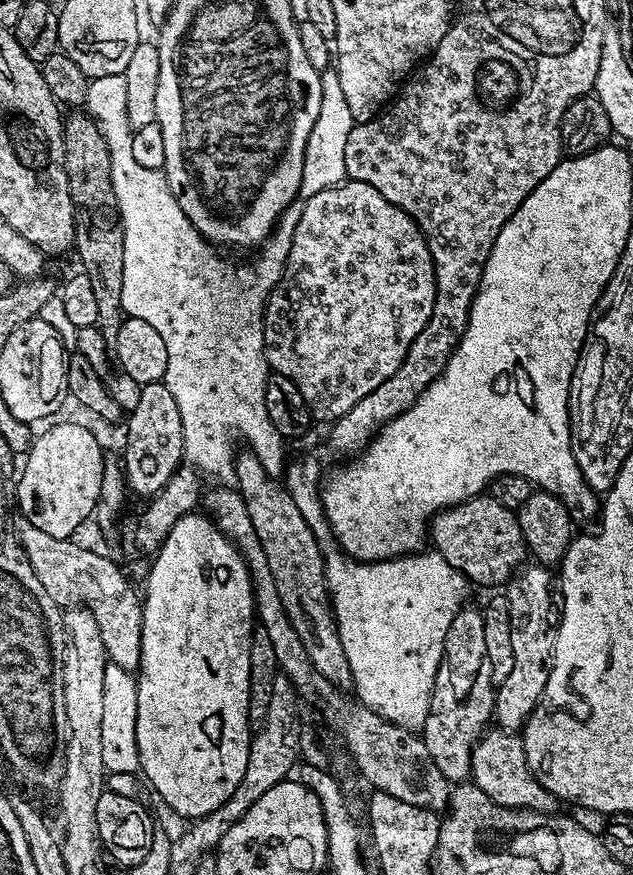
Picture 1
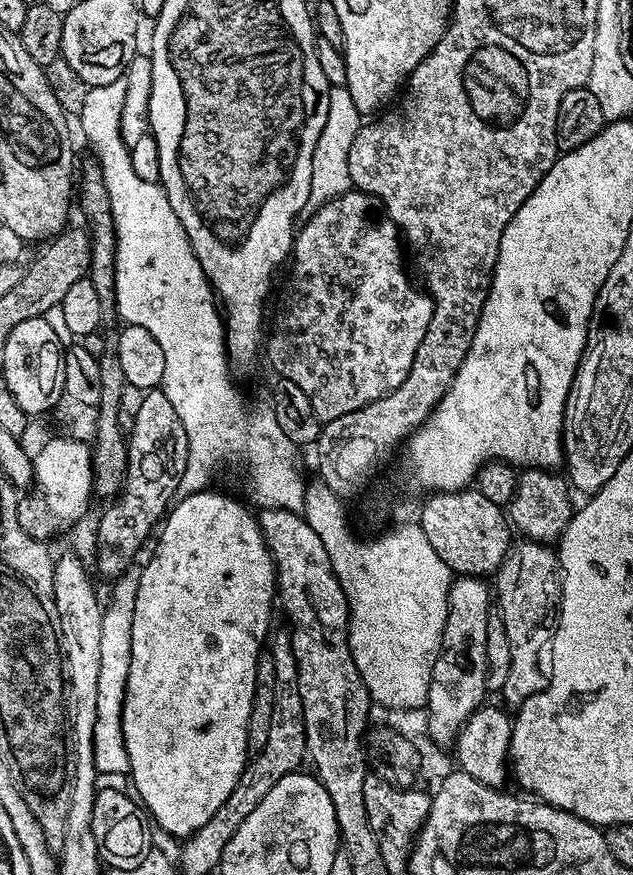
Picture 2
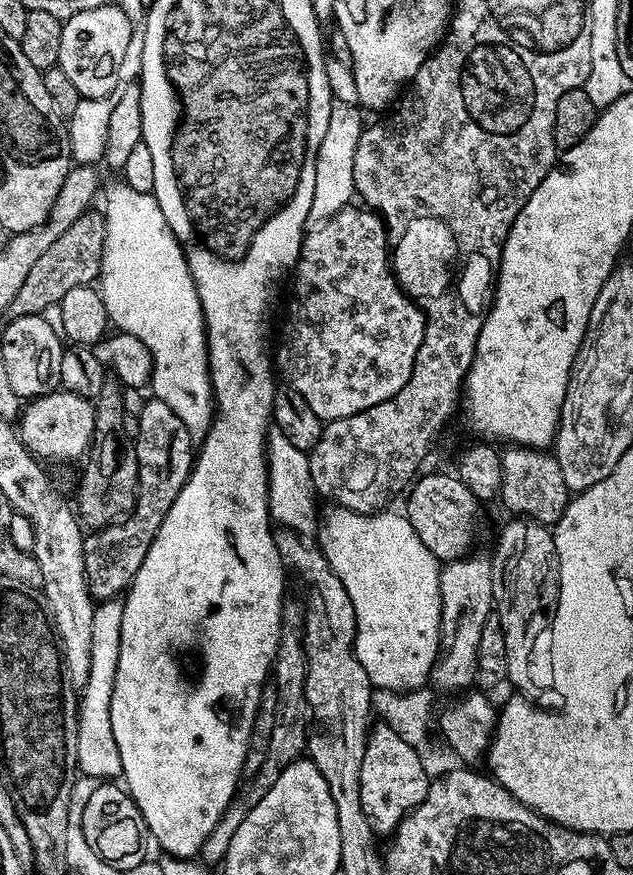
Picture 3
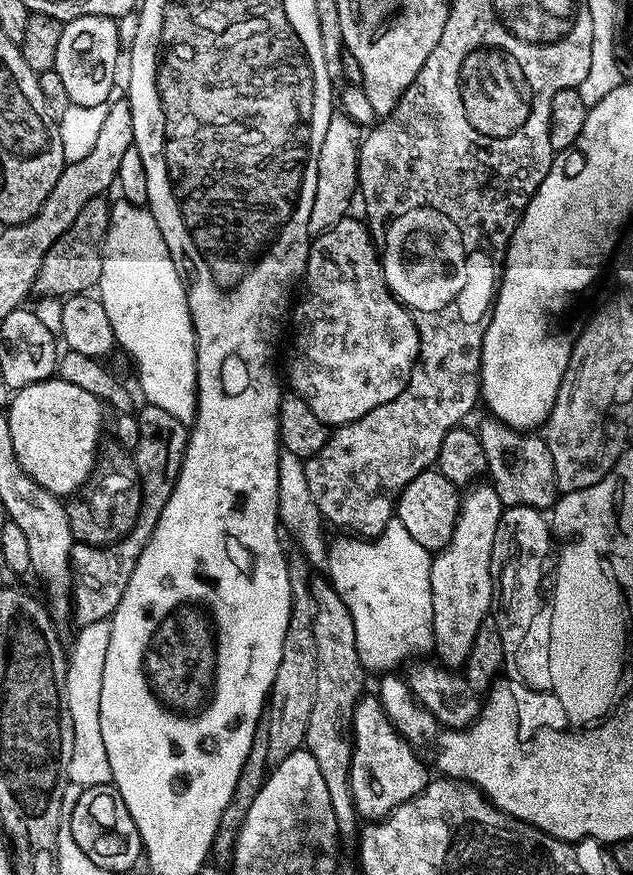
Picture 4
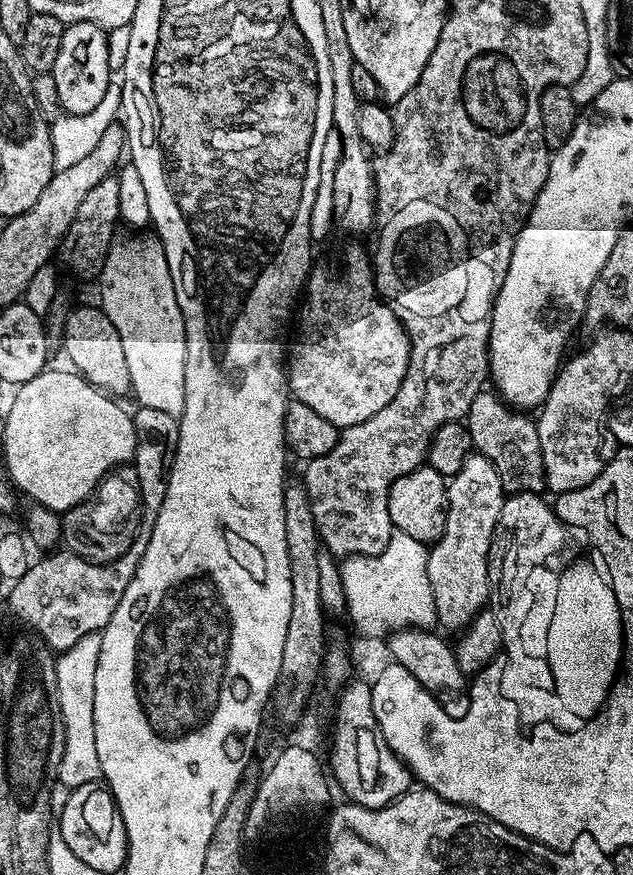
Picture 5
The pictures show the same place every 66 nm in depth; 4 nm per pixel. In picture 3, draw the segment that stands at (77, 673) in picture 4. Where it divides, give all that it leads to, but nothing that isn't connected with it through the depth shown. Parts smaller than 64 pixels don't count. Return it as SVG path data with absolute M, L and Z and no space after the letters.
M123 599L99 601L92 609L92 649L90 650L90 670L88 681L82 685L78 696L78 746L76 766L93 781L108 782L122 773L122 758L118 754L118 742L114 742L114 730L110 730L110 698L114 678L118 670L118 650L122 634Z

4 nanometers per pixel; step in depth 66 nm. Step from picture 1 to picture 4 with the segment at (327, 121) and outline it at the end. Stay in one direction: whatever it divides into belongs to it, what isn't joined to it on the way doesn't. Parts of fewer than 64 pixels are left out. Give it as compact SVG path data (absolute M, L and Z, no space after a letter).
M333 114L330 126L326 126L326 138L322 138L322 150L318 150L318 190L314 190L314 206L310 210L309 233L325 232L330 226L349 215L348 207L352 204L352 195L358 192L356 171L360 157L362 139L361 125L349 116Z

